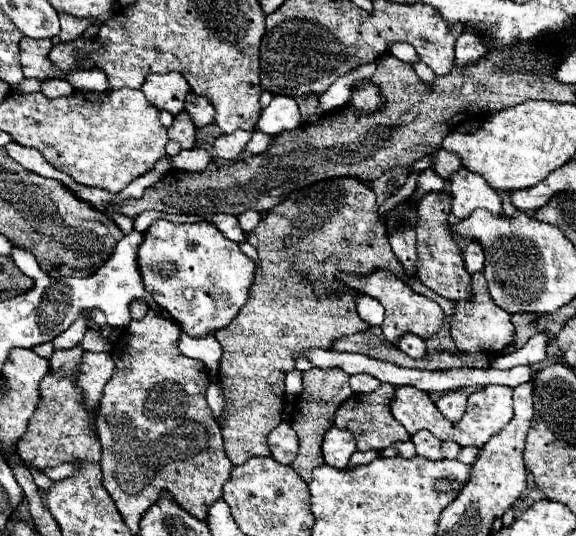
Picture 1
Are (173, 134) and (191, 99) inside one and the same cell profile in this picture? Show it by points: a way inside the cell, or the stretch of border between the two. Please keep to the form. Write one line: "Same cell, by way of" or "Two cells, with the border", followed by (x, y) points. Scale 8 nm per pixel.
Two cells, with the border (184, 111), (186, 111), (190, 115), (190, 118), (192, 119), (194, 126), (197, 128)

